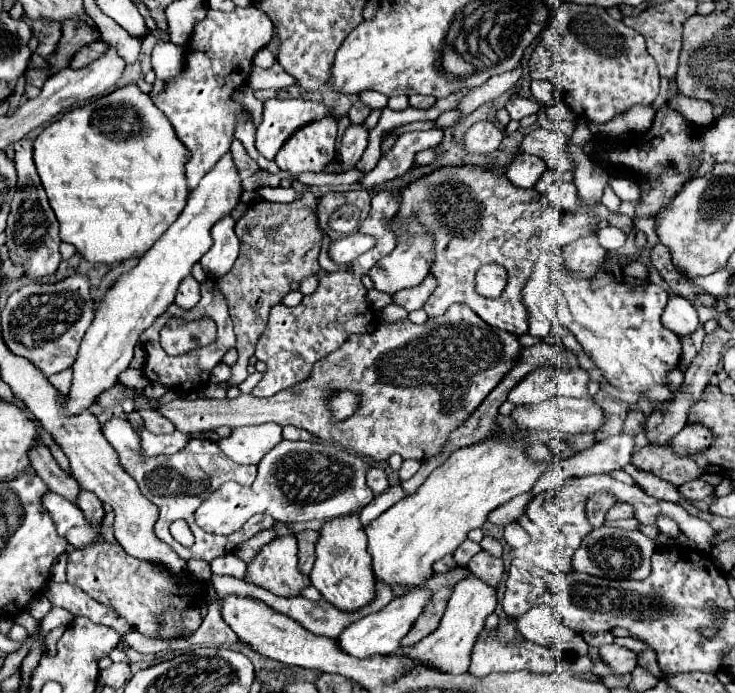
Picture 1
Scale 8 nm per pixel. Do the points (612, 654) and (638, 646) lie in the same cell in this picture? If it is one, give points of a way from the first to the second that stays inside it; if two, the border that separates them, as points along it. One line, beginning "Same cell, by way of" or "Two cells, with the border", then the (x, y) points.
Two cells, with the border (614, 642), (617, 643), (620, 647), (626, 647), (631, 651), (635, 651), (635, 653), (639, 653)

